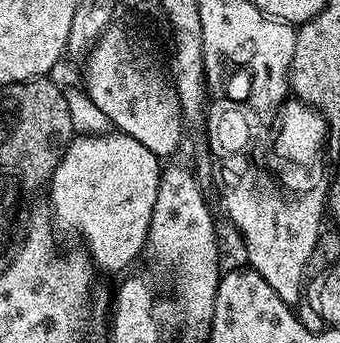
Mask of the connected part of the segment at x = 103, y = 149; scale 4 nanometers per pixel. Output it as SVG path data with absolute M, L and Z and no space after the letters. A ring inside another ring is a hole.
M111 131L75 136L50 177L48 193L59 230L79 233L99 270L114 273L143 256L152 207L156 207L160 159L132 135Z

